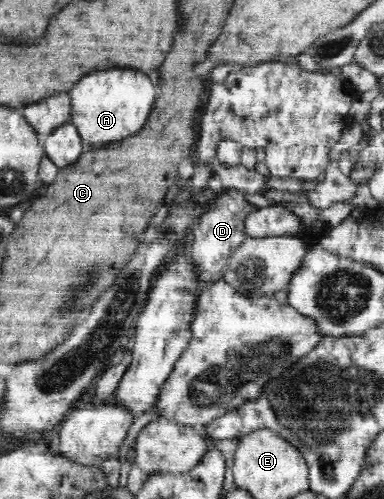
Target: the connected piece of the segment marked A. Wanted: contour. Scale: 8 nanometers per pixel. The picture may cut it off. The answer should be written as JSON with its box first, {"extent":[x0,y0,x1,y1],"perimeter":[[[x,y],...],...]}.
{"extent":[69,69,156,150],"perimeter":[[[108,69],[90,73],[76,82],[69,94],[72,124],[77,127],[85,147],[90,150],[135,135],[146,123],[156,97],[150,77],[132,69]]]}

